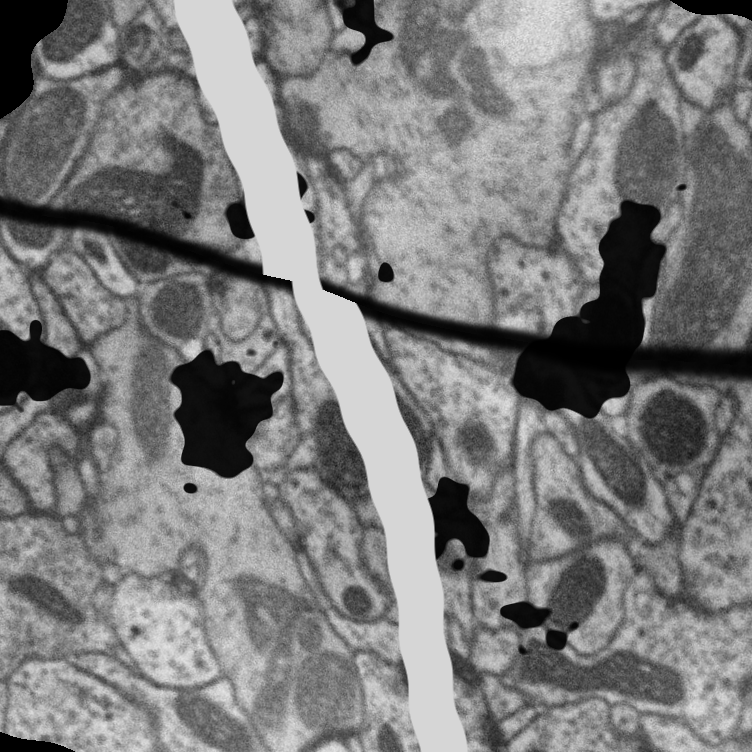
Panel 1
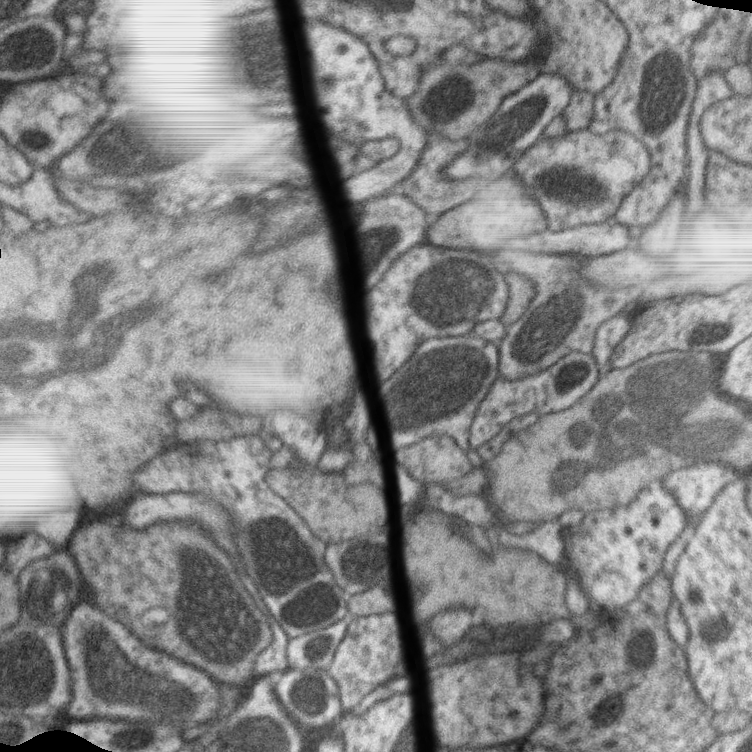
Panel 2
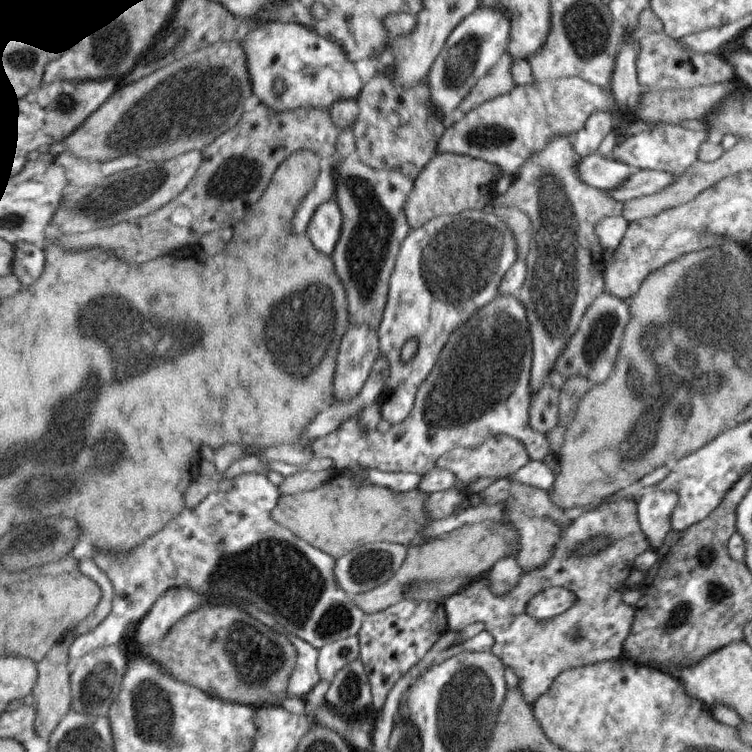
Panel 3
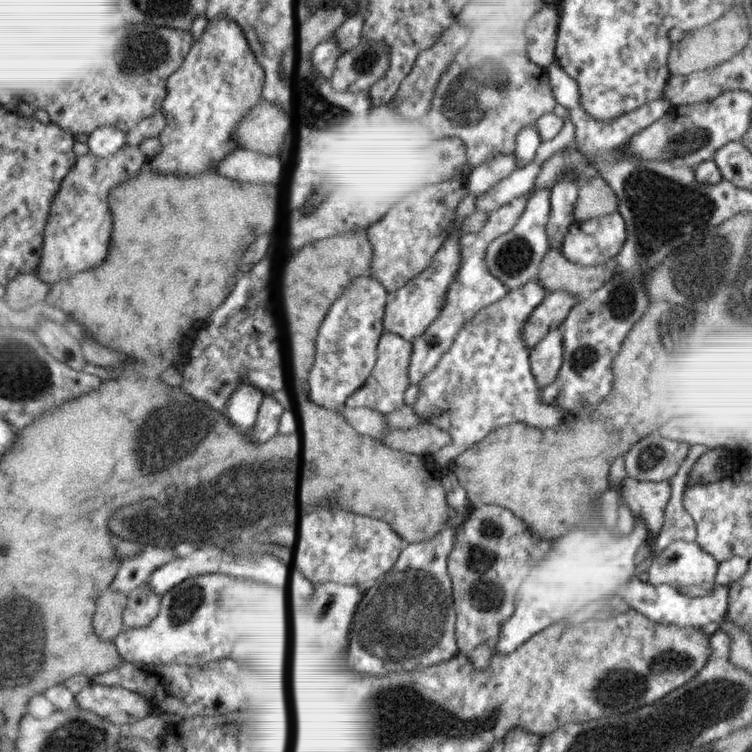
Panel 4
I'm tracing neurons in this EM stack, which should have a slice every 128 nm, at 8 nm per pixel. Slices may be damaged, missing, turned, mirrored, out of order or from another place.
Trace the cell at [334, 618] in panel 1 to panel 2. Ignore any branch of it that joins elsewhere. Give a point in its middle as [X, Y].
[611, 333]

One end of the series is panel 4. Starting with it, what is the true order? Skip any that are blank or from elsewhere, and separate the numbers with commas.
4, 3, 2, 1

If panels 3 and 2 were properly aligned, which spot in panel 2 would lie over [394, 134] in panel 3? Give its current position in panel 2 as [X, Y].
[440, 165]

